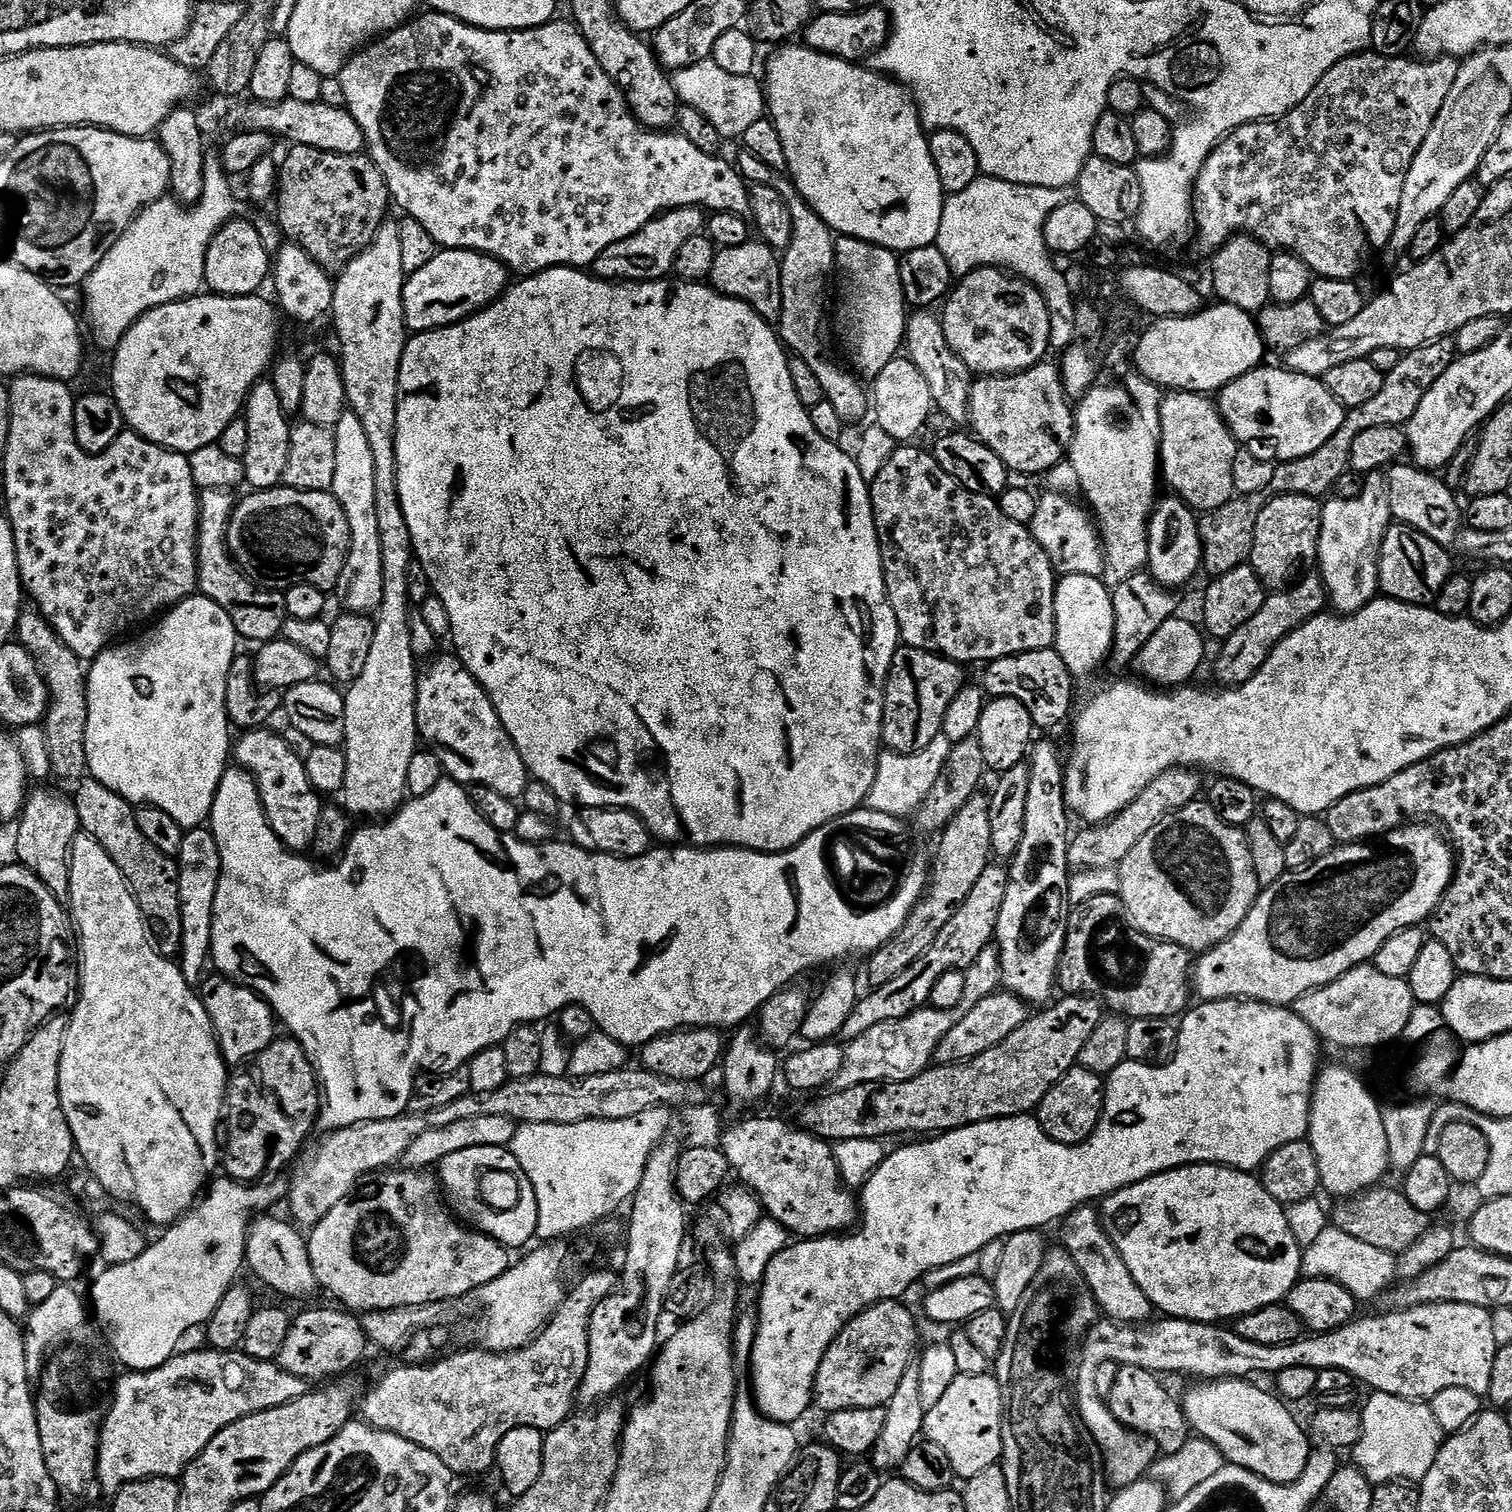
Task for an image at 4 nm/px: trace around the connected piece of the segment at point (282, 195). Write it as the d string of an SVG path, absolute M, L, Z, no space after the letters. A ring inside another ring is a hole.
M301 144L289 147L287 150L288 157L284 161L281 159L278 164L279 231L283 235L285 232L289 241L306 250L306 254L310 254L310 258L314 258L314 262L328 269L329 273L339 273L359 252L366 250L366 246L372 244L372 239L384 225L389 215L388 204L390 208L388 183L376 163L364 154L359 156L334 154Z

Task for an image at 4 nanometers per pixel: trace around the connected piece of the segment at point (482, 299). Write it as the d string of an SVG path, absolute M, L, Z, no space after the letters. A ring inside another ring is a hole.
M445 248L437 251L434 258L430 258L430 262L426 262L426 266L422 266L422 270L411 273L404 281L404 323L409 333L415 334L418 332L432 332L436 328L449 328L451 324L456 324L459 320L465 320L468 316L474 315L475 312L480 312L488 307L493 300L499 300L510 287L509 269L505 268L501 260L496 260L492 256L483 256L481 252L472 252L469 248Z

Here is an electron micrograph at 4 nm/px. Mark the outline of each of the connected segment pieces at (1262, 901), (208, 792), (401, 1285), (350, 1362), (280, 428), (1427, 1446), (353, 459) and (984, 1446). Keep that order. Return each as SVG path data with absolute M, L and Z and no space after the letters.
M1428 822L1405 824L1371 842L1332 848L1330 854L1310 867L1289 870L1278 882L1263 889L1234 935L1195 961L1192 973L1195 995L1200 995L1204 1002L1235 998L1254 1000L1257 1004L1295 1005L1302 994L1334 982L1359 964L1375 961L1382 942L1390 934L1423 925L1440 905L1453 875L1454 849Z
M203 594L188 596L175 608L163 613L159 617L158 623L160 625L150 629L141 640L132 640L129 644L117 643L115 646L105 648L104 653L91 661L90 667L87 669L86 758L88 759L88 772L91 779L102 782L102 786L114 790L122 798L126 798L129 804L166 810L166 814L170 814L170 818L174 818L174 822L178 822L186 830L191 830L201 827L211 817L212 803L216 797L220 780L229 767L230 753L234 748L234 736L228 733L230 721L226 710L226 682L230 674L230 666L238 655L238 649L236 649L238 637L230 614L226 614L226 610L222 610L222 606L218 606L218 602L214 602L209 596Z
M384 1170L373 1175L352 1195L338 1202L338 1206L311 1229L307 1241L317 1285L356 1314L459 1301L468 1293L502 1278L514 1263L504 1245L457 1219L445 1201L439 1179L428 1170Z
M312 1308L293 1319L286 1346L282 1346L278 1361L281 1368L305 1382L327 1381L329 1378L340 1378L338 1376L350 1371L363 1358L364 1351L370 1348L370 1341L364 1334L361 1321L349 1311L336 1308Z
M258 382L248 393L246 407L242 412L250 430L250 446L246 446L244 455L244 478L256 490L275 488L286 474L287 460L290 458L291 434L293 425L288 424L289 413L282 410L278 402L278 390L271 382Z
M1372 1392L1368 1405L1362 1408L1360 1417L1360 1437L1354 1446L1356 1452L1355 1467L1374 1486L1393 1482L1419 1482L1434 1466L1434 1458L1438 1458L1438 1450L1442 1443L1442 1433L1438 1422L1434 1422L1434 1414L1427 1403L1415 1400L1403 1400L1385 1392Z
M345 414L334 431L337 461L331 493L342 506L351 532L346 566L342 566L334 592L340 595L347 611L372 614L379 609L384 589L382 538L378 538L378 510L374 506L374 453L370 450L370 441L366 439L366 430L362 430L362 422L358 422L356 416Z
M995 1375L961 1376L942 1394L938 1406L927 1409L923 1435L927 1443L938 1446L950 1458L953 1477L966 1482L974 1478L974 1474L989 1466L1000 1464L1004 1447L1002 1446L1002 1418L1004 1403L1002 1390L998 1386Z

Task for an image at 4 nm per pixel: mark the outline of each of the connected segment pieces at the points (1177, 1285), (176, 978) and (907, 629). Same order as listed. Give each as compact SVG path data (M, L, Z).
M1187 1164L1181 1168L1172 1168L1168 1172L1159 1172L1142 1182L1118 1190L1113 1196L1104 1197L1099 1214L1106 1234L1114 1242L1122 1262L1126 1262L1126 1270L1134 1274L1134 1282L1138 1282L1142 1294L1150 1298L1152 1307L1157 1313L1177 1320L1219 1325L1221 1322L1235 1322L1241 1316L1257 1312L1271 1304L1281 1303L1301 1279L1302 1249L1295 1242L1285 1209L1285 1205L1278 1203L1253 1173L1240 1172L1237 1168L1226 1167L1225 1164Z
M79 834L73 840L69 858L69 901L70 916L78 933L80 965L76 1009L70 1012L66 1047L62 1050L62 1066L58 1070L62 1114L66 1114L66 1122L72 1131L72 1140L76 1143L79 1159L81 1156L85 1166L92 1171L91 1179L97 1180L113 1201L125 1200L126 1203L141 1208L150 1223L171 1226L201 1199L206 1185L213 1179L212 1171L221 1163L222 1144L221 1141L220 1144L216 1141L216 1131L219 1128L221 1131L222 1117L226 1112L230 1068L224 1062L224 1055L220 1053L220 1043L216 1040L216 1032L212 1029L212 1023L206 1014L206 1006L200 1001L197 989L195 987L192 989L188 985L188 980L184 977L187 976L185 969L181 968L175 959L161 956L156 951L136 897L128 889L128 880L122 874L122 870L114 866L114 858L110 858L110 854L106 854L106 850L102 850L102 846L98 846L98 842L92 836Z
M900 446L886 462L884 468L870 483L872 493L872 513L876 516L876 533L880 535L880 553L884 563L884 584L888 588L888 601L898 618L900 639L909 648L917 648L923 652L935 652L936 655L956 661L961 666L980 664L1001 660L1007 656L1017 656L1027 652L1037 652L1050 648L1056 642L1056 582L1058 573L1050 562L1046 550L1038 546L1032 537L1031 527L1019 524L1002 514L999 503L991 496L981 496L979 492L967 492L942 466L938 466L935 455L931 451L923 452L916 446Z

